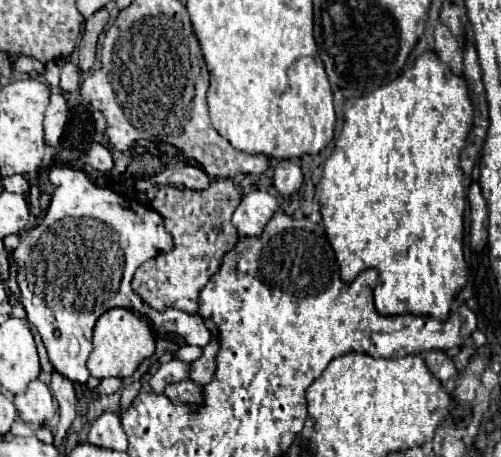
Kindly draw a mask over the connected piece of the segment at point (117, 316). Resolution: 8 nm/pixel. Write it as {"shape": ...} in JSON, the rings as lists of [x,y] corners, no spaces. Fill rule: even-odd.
{"shape":[[[112,308],[98,318],[98,322],[94,326],[92,346],[94,348],[92,348],[90,358],[88,358],[88,370],[98,380],[110,378],[110,376],[112,378],[132,376],[134,370],[140,366],[140,362],[150,358],[154,354],[154,348],[156,348],[150,324],[126,308]]]}

